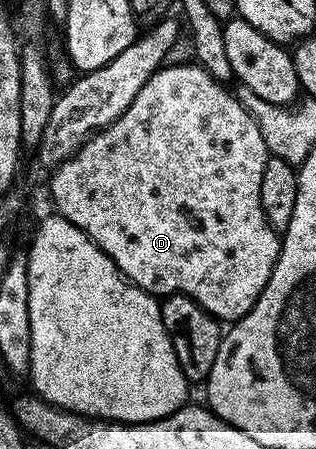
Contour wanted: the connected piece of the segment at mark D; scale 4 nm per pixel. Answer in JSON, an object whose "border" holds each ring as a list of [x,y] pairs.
{"border":[[[197,63],[170,64],[163,64],[161,69],[154,72],[152,79],[148,79],[148,83],[140,87],[140,95],[132,99],[132,107],[128,107],[128,111],[124,111],[120,119],[93,133],[67,161],[49,174],[50,197],[58,208],[55,209],[57,216],[68,219],[77,229],[93,239],[109,255],[112,263],[116,263],[116,267],[131,285],[138,285],[145,293],[155,295],[183,293],[196,299],[196,303],[200,303],[200,307],[218,318],[219,322],[233,323],[248,315],[248,311],[264,291],[278,258],[280,233],[270,226],[260,203],[260,178],[264,175],[268,150],[256,119],[241,105],[233,92],[226,90],[229,88],[223,82],[208,75],[208,71],[204,71]]]}

